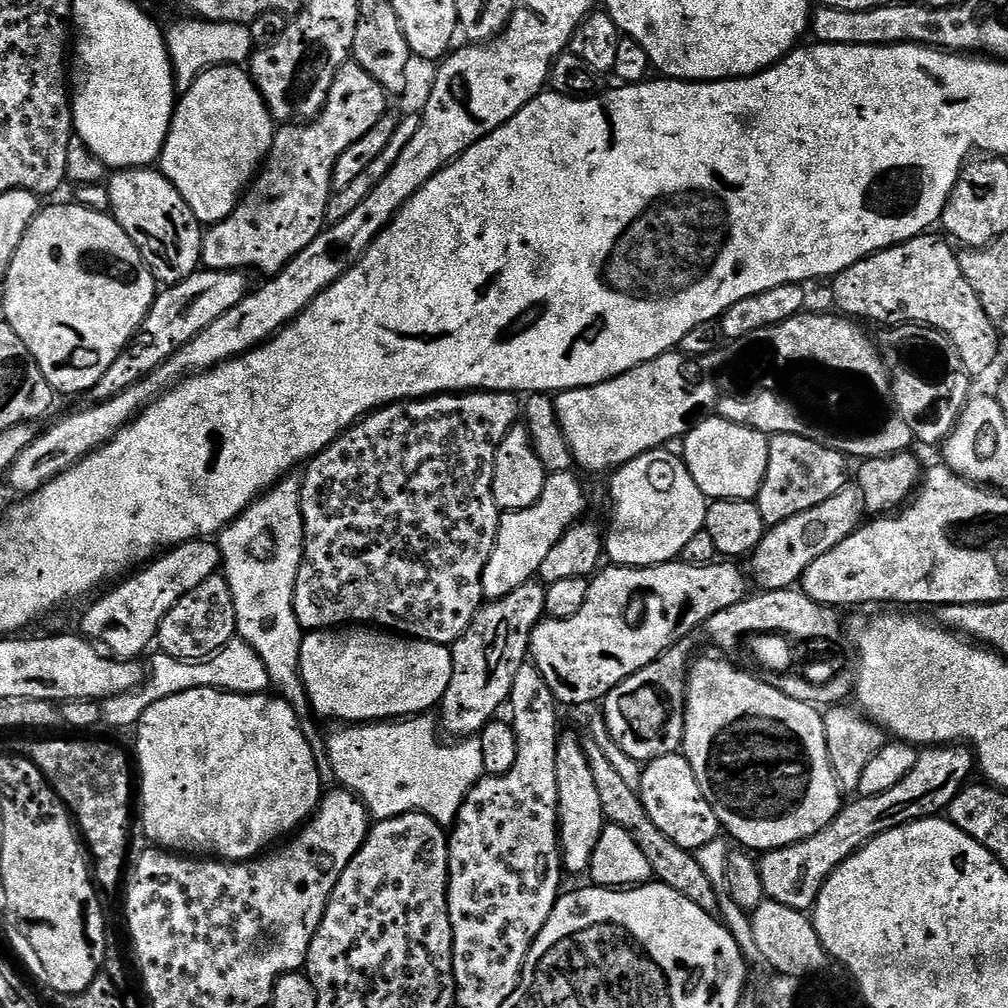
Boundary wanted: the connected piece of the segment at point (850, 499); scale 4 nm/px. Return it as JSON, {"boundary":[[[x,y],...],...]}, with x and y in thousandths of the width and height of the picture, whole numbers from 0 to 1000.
{"boundary":[[[838,482],[831,490],[827,490],[827,494],[819,494],[815,502],[808,502],[808,506],[788,510],[788,514],[780,514],[780,518],[765,521],[744,552],[746,565],[755,579],[753,582],[763,587],[787,582],[797,572],[804,558],[808,558],[808,554],[815,554],[815,550],[827,546],[835,534],[847,530],[858,512],[857,489],[852,483]]]}

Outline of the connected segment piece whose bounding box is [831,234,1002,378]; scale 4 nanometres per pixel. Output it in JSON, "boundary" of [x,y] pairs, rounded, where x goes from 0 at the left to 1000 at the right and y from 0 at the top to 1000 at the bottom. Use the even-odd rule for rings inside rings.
{"boundary":[[[925,233],[908,234],[897,242],[876,246],[831,271],[824,279],[828,309],[854,318],[885,316],[906,322],[921,321],[917,323],[935,330],[947,343],[950,357],[956,360],[955,368],[969,375],[983,367],[994,334],[982,315],[978,315],[970,292],[958,280],[949,247],[939,237],[932,238]]]}

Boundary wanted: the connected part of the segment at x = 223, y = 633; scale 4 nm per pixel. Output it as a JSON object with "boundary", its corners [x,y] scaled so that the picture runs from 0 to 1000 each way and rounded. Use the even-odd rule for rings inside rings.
{"boundary":[[[215,569],[204,573],[204,577],[192,581],[192,585],[188,585],[188,589],[181,589],[181,593],[177,593],[177,597],[173,597],[173,601],[169,601],[165,613],[161,613],[159,624],[155,626],[154,638],[157,640],[158,646],[164,647],[169,653],[197,657],[205,655],[217,643],[223,643],[233,631],[232,589],[228,589],[226,574],[220,569]]]}

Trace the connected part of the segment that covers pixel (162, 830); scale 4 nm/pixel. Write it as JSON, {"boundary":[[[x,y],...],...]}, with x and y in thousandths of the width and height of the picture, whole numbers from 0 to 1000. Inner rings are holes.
{"boundary":[[[193,683],[192,685],[185,685],[181,688],[173,688],[169,692],[161,692],[161,696],[153,696],[153,700],[149,700],[144,704],[138,718],[134,719],[133,722],[133,727],[135,726],[135,750],[133,746],[133,754],[134,757],[135,754],[139,757],[139,766],[137,762],[137,813],[139,810],[140,815],[143,816],[144,827],[151,832],[148,834],[150,834],[152,838],[164,843],[170,843],[175,847],[201,847],[203,850],[213,851],[223,855],[237,855],[239,853],[249,853],[259,848],[263,842],[273,838],[279,831],[293,826],[295,822],[305,814],[306,811],[313,806],[313,801],[317,799],[317,791],[319,789],[319,781],[317,782],[317,762],[313,759],[313,750],[310,747],[310,742],[306,739],[306,730],[298,723],[298,718],[300,718],[299,711],[294,709],[294,705],[291,704],[284,695],[278,693],[278,691],[273,688],[243,688],[241,687],[224,687],[220,683]]]}

